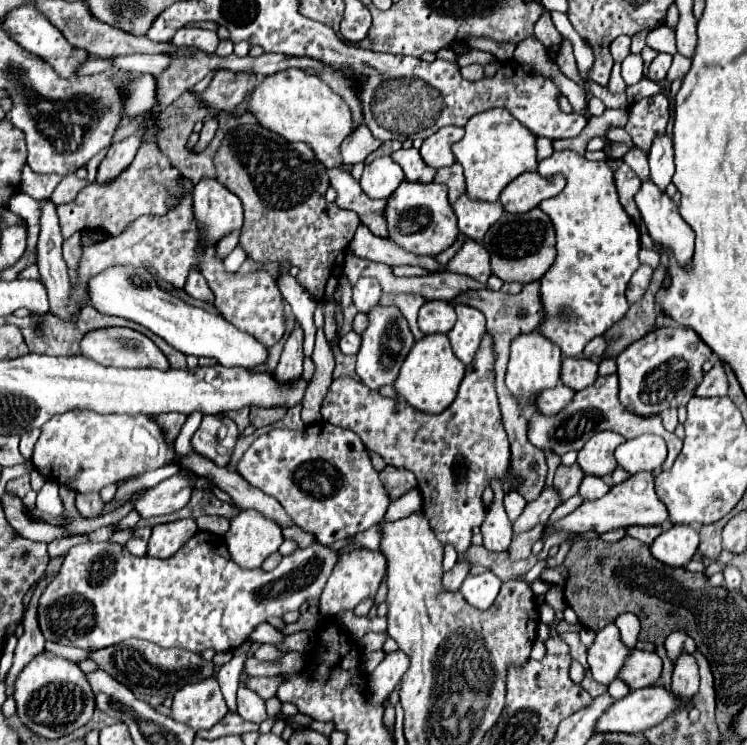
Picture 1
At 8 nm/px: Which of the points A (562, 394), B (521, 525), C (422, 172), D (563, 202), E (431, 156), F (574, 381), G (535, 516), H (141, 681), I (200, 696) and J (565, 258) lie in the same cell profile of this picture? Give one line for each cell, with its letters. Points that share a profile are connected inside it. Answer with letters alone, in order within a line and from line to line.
A
B G
C
D J
E
F
H
I

